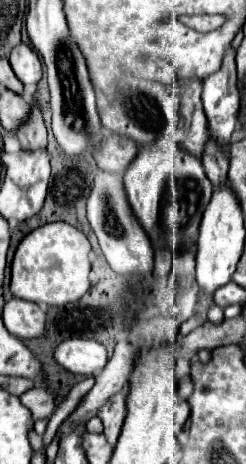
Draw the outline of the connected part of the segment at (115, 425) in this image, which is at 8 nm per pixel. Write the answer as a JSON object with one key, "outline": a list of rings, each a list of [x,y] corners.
{"outline":[[[126,388],[122,392],[118,392],[116,396],[112,396],[98,412],[98,416],[102,418],[104,424],[104,436],[108,440],[110,446],[116,444],[118,434],[122,430],[124,424],[124,416],[126,416]]]}

